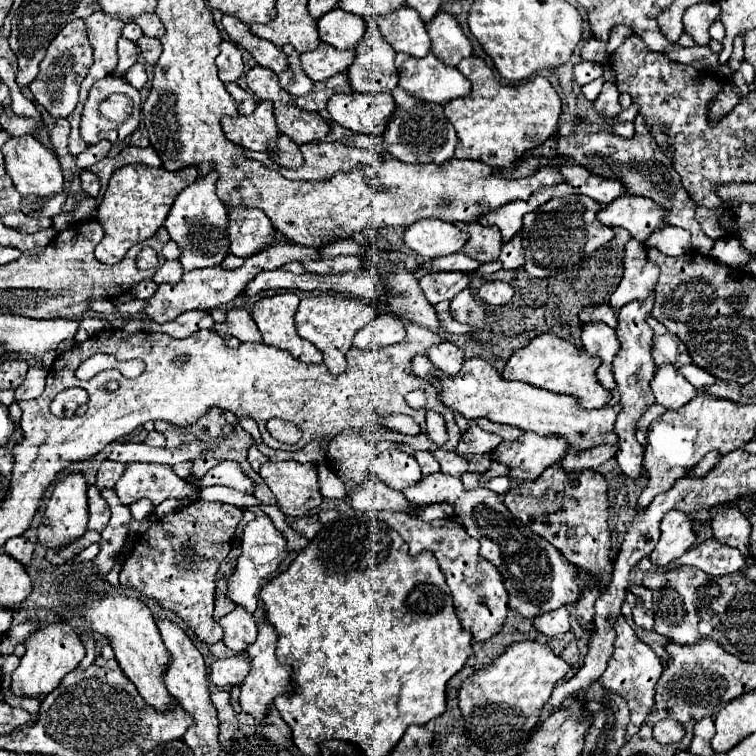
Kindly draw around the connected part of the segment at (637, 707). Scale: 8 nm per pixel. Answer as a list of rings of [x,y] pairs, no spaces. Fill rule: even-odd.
[[[620,615],[614,621],[614,629],[616,629],[616,643],[614,643],[614,655],[608,663],[608,669],[604,671],[600,683],[612,691],[616,691],[618,695],[622,695],[628,701],[630,707],[630,725],[628,725],[628,739],[640,731],[642,721],[646,719],[646,715],[654,709],[654,683],[658,681],[658,675],[662,675],[664,667],[662,661],[654,655],[654,651],[642,643],[634,629],[626,623],[626,619]]]

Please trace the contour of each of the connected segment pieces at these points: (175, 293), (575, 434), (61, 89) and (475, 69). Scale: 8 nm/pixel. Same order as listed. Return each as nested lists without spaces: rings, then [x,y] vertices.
[[[276,245],[276,247],[270,247],[270,249],[262,251],[262,253],[246,259],[244,265],[234,269],[234,271],[226,271],[222,267],[184,271],[182,279],[176,285],[170,285],[170,283],[160,283],[158,285],[158,291],[154,293],[154,297],[146,299],[146,303],[148,303],[146,315],[150,319],[154,319],[156,323],[168,323],[168,321],[174,321],[178,315],[182,315],[184,311],[190,311],[190,309],[208,311],[208,309],[230,303],[234,297],[238,297],[244,291],[246,283],[252,281],[262,271],[280,269],[290,261],[316,261],[316,259],[320,259],[318,251],[310,251],[306,247],[294,247],[294,245]]]
[[[478,357],[464,359],[462,369],[456,375],[446,375],[440,369],[434,371],[434,377],[440,381],[442,391],[438,399],[454,413],[460,413],[466,419],[486,417],[494,423],[514,425],[522,431],[534,431],[542,437],[562,437],[570,449],[586,451],[598,445],[616,445],[618,435],[614,431],[614,421],[622,411],[620,405],[606,405],[604,409],[582,409],[578,399],[572,395],[558,395],[530,387],[528,383],[502,379],[500,373]]]
[[[74,19],[50,43],[44,61],[40,63],[40,73],[34,79],[34,83],[30,85],[30,91],[32,91],[32,95],[36,95],[36,101],[52,117],[56,117],[56,119],[58,117],[68,117],[74,111],[76,103],[78,103],[80,83],[86,77],[86,73],[92,67],[92,63],[94,63],[94,59],[92,59],[92,45],[88,41],[86,25],[84,25],[82,19]]]
[[[476,55],[462,59],[458,71],[472,83],[468,97],[444,105],[444,113],[458,133],[458,159],[476,159],[494,169],[510,167],[526,151],[540,147],[556,133],[562,101],[546,77],[536,75],[524,83],[506,85],[500,83],[492,69]]]

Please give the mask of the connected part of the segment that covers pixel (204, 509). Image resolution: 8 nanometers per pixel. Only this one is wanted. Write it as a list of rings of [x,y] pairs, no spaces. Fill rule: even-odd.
[[[194,501],[174,513],[168,513],[166,517],[154,521],[154,525],[144,535],[138,535],[134,549],[130,551],[130,555],[122,565],[120,583],[128,589],[138,589],[144,597],[154,599],[162,609],[174,611],[206,645],[218,643],[222,639],[222,627],[212,617],[214,593],[216,593],[214,577],[220,563],[230,553],[230,541],[236,533],[240,519],[242,519],[242,509],[234,505],[206,503],[206,501]]]

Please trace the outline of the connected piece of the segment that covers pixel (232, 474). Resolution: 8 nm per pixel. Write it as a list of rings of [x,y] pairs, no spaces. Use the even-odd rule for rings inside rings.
[[[222,461],[216,469],[210,469],[206,475],[202,475],[202,477],[190,475],[186,481],[196,483],[198,487],[224,485],[224,487],[232,487],[232,489],[238,489],[238,491],[244,491],[244,493],[252,493],[252,489],[254,489],[254,481],[250,481],[242,473],[238,463],[232,463],[232,461]]]

